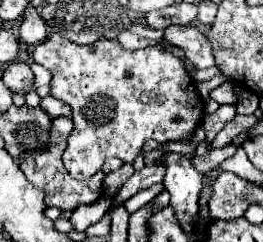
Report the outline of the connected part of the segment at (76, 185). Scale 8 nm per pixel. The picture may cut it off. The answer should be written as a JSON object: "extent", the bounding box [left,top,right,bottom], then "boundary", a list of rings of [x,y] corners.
{"extent":[21,117,113,211],"boundary":[[[55,117],[55,119],[53,119],[53,131],[51,131],[49,151],[41,151],[41,153],[33,153],[33,155],[27,153],[27,155],[21,157],[21,169],[23,169],[25,177],[27,177],[33,185],[37,185],[37,187],[41,187],[41,189],[45,191],[45,201],[47,201],[47,205],[55,205],[55,207],[59,207],[61,211],[73,211],[73,209],[77,209],[79,205],[89,205],[89,203],[97,201],[97,199],[103,195],[103,189],[101,189],[101,187],[103,187],[103,179],[105,179],[105,175],[113,169],[113,167],[111,167],[113,163],[107,163],[107,165],[103,165],[93,177],[89,177],[89,179],[85,179],[85,181],[71,179],[69,173],[67,173],[67,169],[63,167],[63,161],[61,161],[61,155],[63,155],[63,151],[65,151],[65,147],[67,147],[67,137],[69,137],[71,129],[73,129],[71,117]]]}

